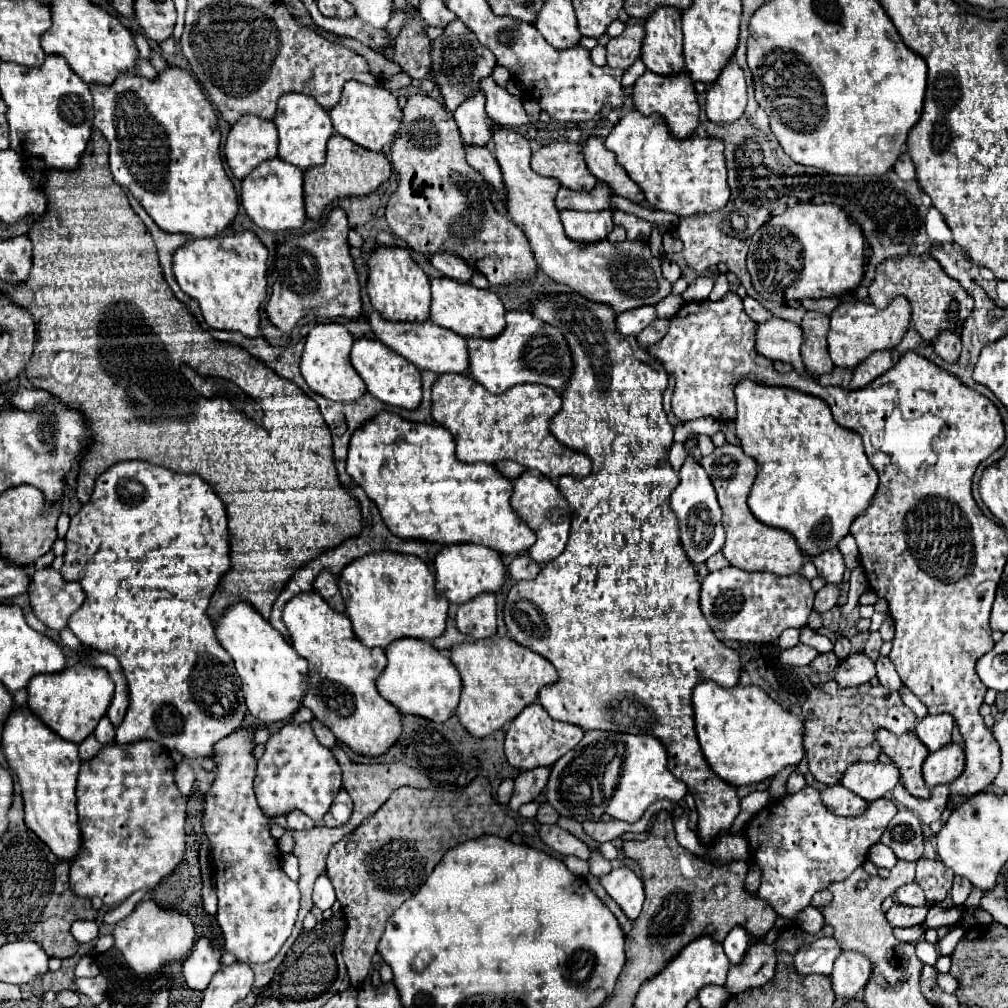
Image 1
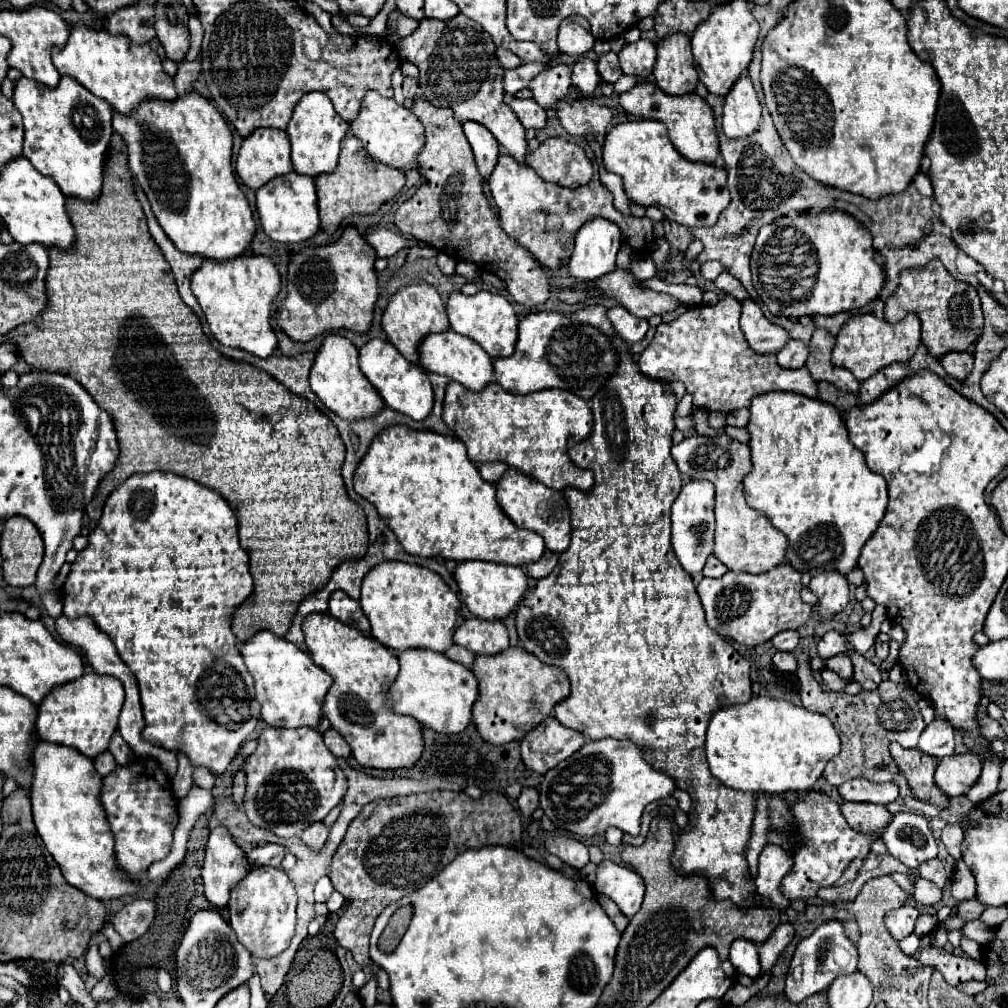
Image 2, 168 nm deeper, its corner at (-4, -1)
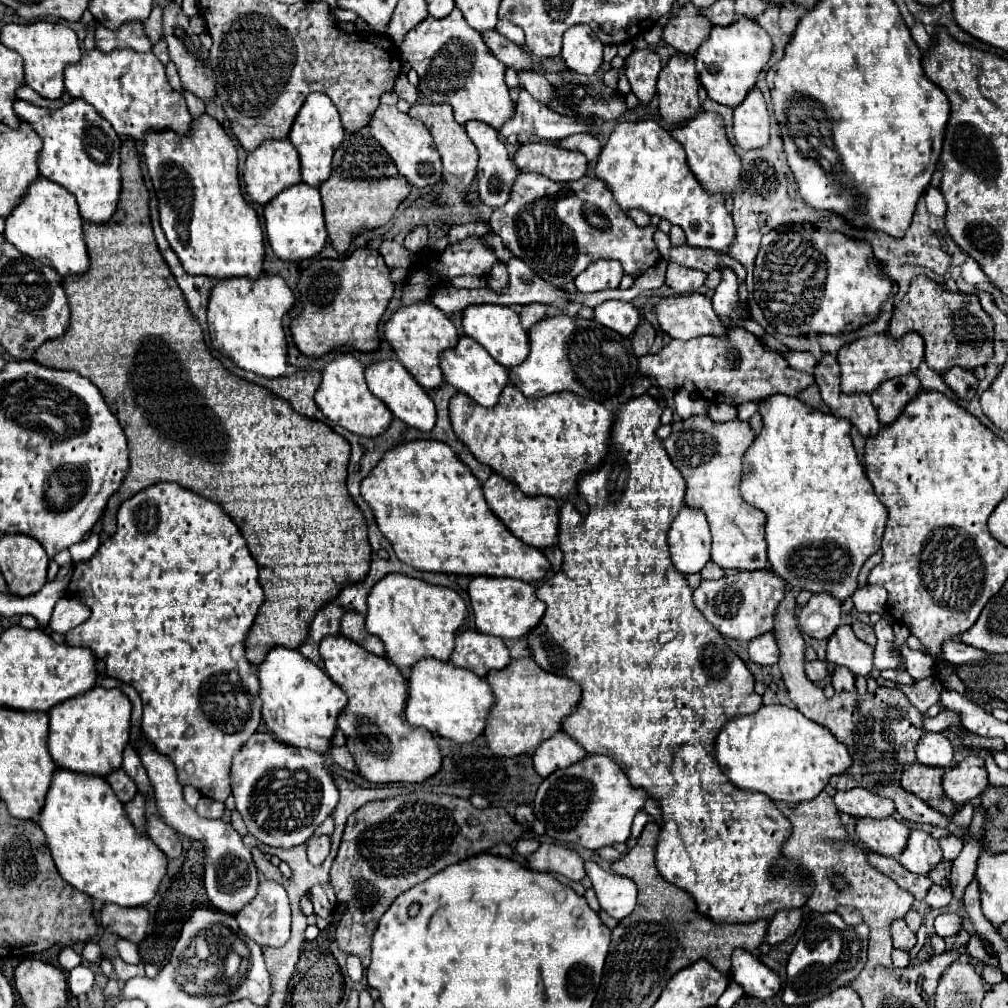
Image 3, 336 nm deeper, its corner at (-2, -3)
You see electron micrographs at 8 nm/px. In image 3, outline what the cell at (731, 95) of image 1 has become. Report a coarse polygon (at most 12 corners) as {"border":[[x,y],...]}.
{"border":[[760,89],[734,109],[736,145],[768,143],[770,119]]}

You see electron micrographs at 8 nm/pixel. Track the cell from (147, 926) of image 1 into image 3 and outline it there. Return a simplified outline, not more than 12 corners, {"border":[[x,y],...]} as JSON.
{"border":[[104,905],[108,931],[140,943],[150,913],[144,907]]}

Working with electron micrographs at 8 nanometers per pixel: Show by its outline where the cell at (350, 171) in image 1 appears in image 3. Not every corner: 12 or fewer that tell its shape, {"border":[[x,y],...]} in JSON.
{"border":[[368,135],[336,149],[318,189],[338,253],[410,193]]}

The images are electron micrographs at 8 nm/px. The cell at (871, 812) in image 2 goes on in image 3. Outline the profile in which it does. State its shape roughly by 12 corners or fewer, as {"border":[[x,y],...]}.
{"border":[[894,817],[856,819],[870,851],[896,857],[908,827]]}

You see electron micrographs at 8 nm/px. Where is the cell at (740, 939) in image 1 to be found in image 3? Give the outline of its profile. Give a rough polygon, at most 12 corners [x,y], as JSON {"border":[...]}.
{"border":[[746,949],[732,953],[732,979],[768,999],[780,979]]}

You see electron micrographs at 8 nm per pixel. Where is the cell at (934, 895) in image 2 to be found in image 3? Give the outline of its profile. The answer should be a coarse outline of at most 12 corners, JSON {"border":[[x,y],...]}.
{"border":[[932,885],[924,897],[928,907],[946,907],[952,899],[950,887]]}

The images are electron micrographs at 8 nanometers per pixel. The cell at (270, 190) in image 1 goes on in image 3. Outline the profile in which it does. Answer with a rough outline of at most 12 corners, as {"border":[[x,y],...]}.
{"border":[[318,187],[266,203],[276,257],[316,257],[328,241]]}

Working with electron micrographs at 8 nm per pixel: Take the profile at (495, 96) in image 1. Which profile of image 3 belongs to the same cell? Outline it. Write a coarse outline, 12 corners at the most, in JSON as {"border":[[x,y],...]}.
{"border":[[520,91],[502,137],[530,133],[546,141],[582,133],[574,117],[560,115]]}

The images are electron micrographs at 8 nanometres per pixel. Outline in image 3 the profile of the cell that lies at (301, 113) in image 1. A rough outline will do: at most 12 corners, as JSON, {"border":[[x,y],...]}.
{"border":[[310,93],[288,137],[302,181],[330,177],[344,139],[340,113],[324,93]]}

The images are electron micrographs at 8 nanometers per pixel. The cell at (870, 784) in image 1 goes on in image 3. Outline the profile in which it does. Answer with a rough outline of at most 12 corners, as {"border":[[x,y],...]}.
{"border":[[864,787],[836,791],[838,811],[884,819],[894,803]]}

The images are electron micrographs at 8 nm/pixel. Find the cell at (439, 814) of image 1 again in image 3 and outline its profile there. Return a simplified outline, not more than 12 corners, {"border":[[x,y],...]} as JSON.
{"border":[[408,793],[348,817],[338,949],[366,969],[400,893],[494,841],[504,807]]}

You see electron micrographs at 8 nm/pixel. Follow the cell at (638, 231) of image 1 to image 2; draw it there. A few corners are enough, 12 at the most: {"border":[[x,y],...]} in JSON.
{"border":[[500,155],[488,185],[504,233],[546,271],[596,217],[638,253],[652,221],[626,217],[600,181],[568,189]]}

